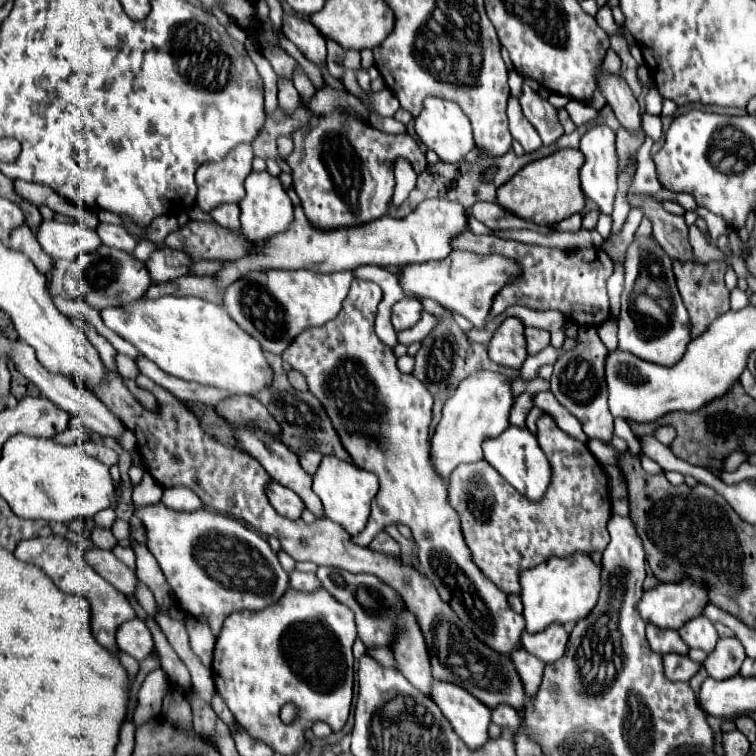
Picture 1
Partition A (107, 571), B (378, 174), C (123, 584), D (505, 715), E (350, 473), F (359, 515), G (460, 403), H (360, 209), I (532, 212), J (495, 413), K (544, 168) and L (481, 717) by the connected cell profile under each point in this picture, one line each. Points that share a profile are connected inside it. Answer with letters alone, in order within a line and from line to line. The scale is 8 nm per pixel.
A C
B H
D
E F
G J
I K
L

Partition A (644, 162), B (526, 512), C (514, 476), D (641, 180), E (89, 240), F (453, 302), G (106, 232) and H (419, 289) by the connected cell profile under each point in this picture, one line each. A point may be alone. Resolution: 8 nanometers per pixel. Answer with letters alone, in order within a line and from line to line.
A D
B
C
E
F H
G

